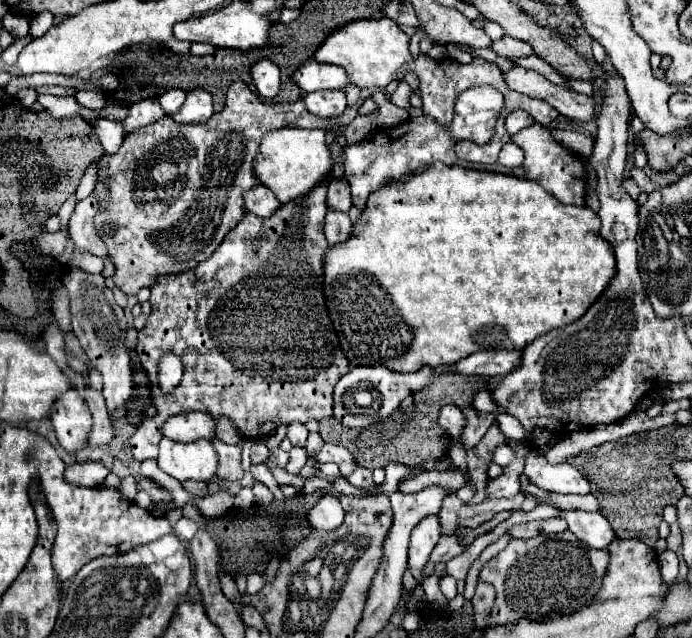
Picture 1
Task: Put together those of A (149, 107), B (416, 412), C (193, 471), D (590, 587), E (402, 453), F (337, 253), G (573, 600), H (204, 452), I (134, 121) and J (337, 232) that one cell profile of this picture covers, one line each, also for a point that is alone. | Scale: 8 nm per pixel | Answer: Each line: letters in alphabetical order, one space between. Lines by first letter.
A I
B E
C H
D G
F
J

